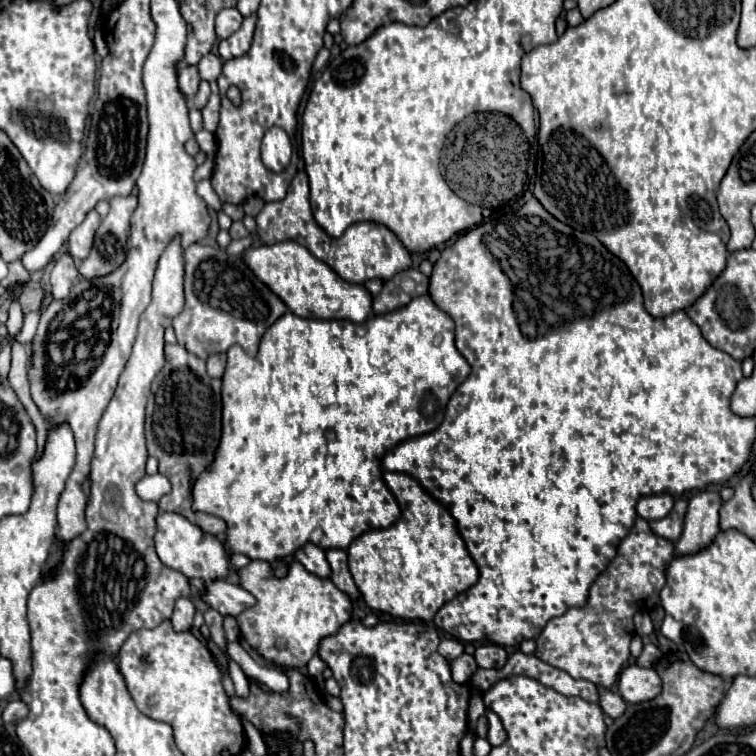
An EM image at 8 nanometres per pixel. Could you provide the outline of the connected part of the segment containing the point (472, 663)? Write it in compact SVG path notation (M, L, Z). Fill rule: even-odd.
M463 653L463 655L457 657L457 659L453 659L449 665L451 665L453 681L459 683L459 685L467 685L467 683L471 683L473 673L479 669L475 657L473 657L473 655L467 655L467 653Z

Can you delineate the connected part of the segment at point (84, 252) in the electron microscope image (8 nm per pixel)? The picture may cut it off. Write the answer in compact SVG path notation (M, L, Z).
M93 209L87 213L85 221L69 235L69 253L77 259L85 259L89 255L89 249L93 247L93 237L95 237L95 231L101 223L101 217L99 213Z

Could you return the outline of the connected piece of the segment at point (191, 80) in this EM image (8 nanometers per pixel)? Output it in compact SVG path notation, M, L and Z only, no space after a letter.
M187 65L179 71L179 87L181 91L187 95L187 99L193 99L195 91L197 91L197 85L199 85L199 71L195 65Z

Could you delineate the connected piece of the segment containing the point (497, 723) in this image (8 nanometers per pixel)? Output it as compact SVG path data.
M487 711L487 721L489 721L489 733L487 733L487 741L495 747L495 745L501 745L501 741L505 741L505 729L501 725L501 719L493 713L493 711Z

